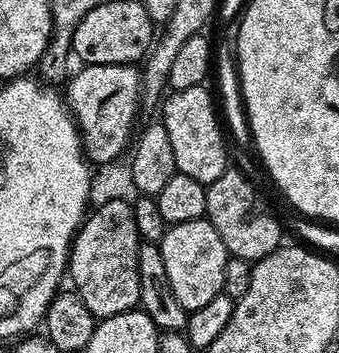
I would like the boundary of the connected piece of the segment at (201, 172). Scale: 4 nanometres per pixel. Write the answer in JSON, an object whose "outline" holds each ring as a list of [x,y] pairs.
{"outline":[[[202,84],[176,89],[166,94],[161,105],[161,123],[165,131],[169,131],[169,140],[173,143],[176,170],[189,175],[189,179],[197,179],[197,183],[205,186],[214,183],[229,167],[223,129],[219,126],[218,115],[215,114],[215,101],[207,88],[206,84]]]}

